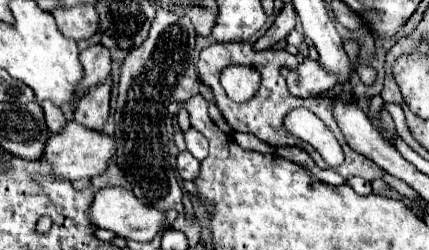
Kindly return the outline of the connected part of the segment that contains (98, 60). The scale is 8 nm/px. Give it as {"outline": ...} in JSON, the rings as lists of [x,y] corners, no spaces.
{"outline":[[[94,44],[80,52],[80,62],[84,66],[84,80],[82,80],[82,94],[80,94],[80,98],[82,98],[90,86],[102,84],[108,78],[110,70],[112,70],[110,68],[110,64],[112,64],[110,50],[106,50],[102,44]]]}

